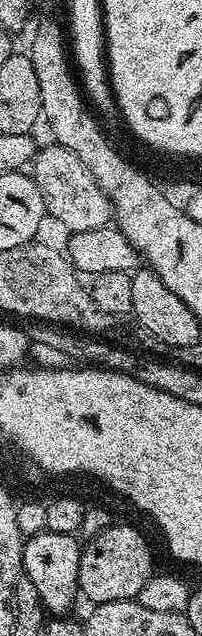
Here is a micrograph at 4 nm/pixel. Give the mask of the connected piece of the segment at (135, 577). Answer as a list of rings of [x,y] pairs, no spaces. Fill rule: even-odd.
[[[111,524],[108,529],[83,545],[78,589],[81,597],[86,597],[90,604],[134,600],[155,570],[156,566],[150,559],[150,546],[146,543],[145,536],[130,526]]]

